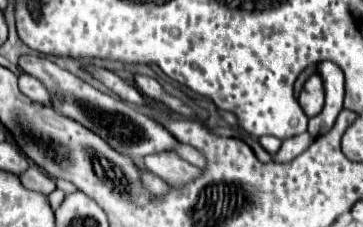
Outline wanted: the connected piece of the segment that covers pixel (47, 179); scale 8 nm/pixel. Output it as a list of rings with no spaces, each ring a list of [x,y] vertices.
[[[30,165],[22,175],[20,175],[20,181],[26,189],[32,189],[32,191],[40,191],[44,195],[50,195],[54,189],[56,189],[56,179],[52,179],[44,169],[40,169],[38,165]]]

